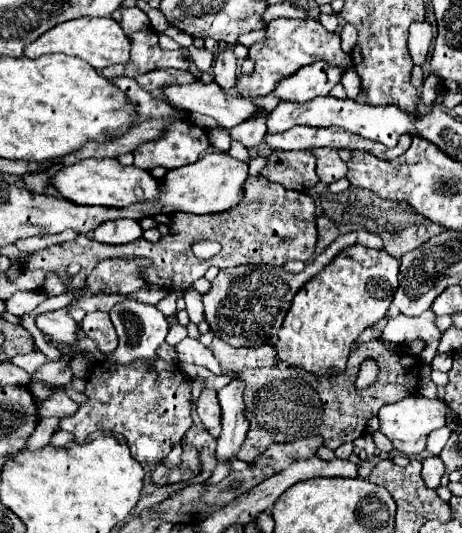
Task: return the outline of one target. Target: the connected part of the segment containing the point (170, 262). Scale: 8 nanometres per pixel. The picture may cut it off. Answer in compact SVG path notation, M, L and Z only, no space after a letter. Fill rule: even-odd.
M256 175L248 177L244 183L244 197L240 205L228 209L224 213L210 213L210 215L194 215L194 213L174 213L174 225L168 235L160 241L150 243L146 239L138 239L126 245L104 245L96 243L94 239L84 237L84 253L82 253L82 271L72 279L76 289L84 289L88 273L102 261L102 259L138 259L144 257L150 261L148 267L140 269L140 275L146 283L158 285L168 291L182 291L192 287L192 283L204 277L210 265L216 267L236 267L248 263L264 263L284 267L288 261L302 261L308 263L314 255L316 245L316 211L314 201L306 193L294 193L284 189L278 183L266 181L266 177ZM196 241L216 241L222 245L222 251L202 261L192 253L192 245Z

